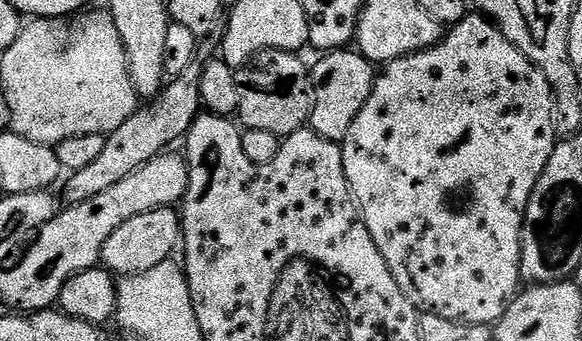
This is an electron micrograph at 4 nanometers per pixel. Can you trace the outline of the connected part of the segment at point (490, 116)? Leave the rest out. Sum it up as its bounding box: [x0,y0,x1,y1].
[342,17,558,325]

